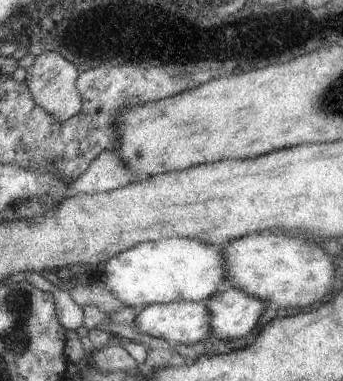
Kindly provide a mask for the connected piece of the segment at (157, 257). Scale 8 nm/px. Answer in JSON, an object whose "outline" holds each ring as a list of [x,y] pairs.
{"outline":[[[170,238],[158,242],[144,242],[126,252],[116,254],[101,268],[101,281],[112,290],[112,294],[130,310],[139,311],[153,304],[170,304],[171,302],[205,302],[215,291],[215,287],[226,282],[226,262],[219,246],[202,244],[192,238]]]}

